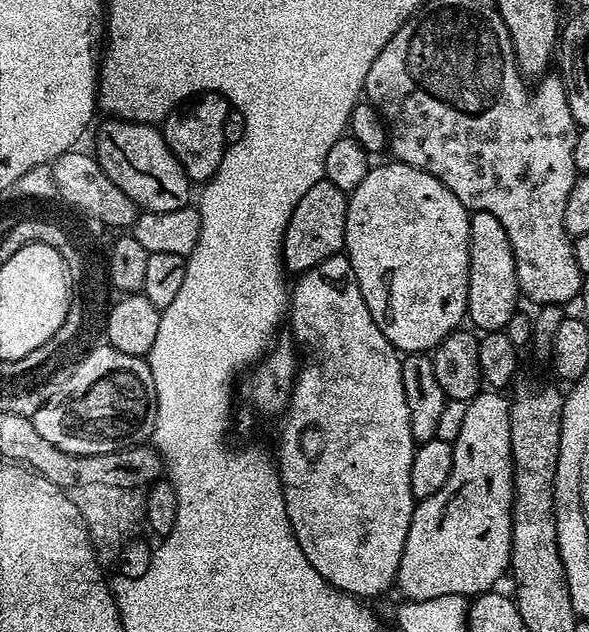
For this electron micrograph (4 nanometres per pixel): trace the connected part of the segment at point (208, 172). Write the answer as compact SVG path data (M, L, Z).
M206 92L196 95L165 117L163 123L165 142L179 160L181 167L185 169L185 175L190 183L204 184L211 176L215 176L227 149L223 124L227 120L230 109L230 104L223 95Z

